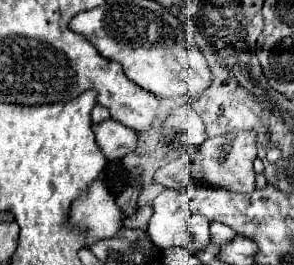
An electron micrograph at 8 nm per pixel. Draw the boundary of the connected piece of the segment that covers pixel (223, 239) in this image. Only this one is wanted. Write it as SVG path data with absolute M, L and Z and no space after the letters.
M211 222L211 242L213 242L213 244L223 246L223 244L227 244L233 236L235 236L235 232L231 232L225 224Z

